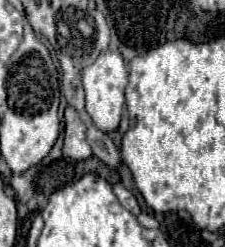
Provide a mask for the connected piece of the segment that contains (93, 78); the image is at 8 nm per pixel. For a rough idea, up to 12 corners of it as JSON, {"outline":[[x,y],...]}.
{"outline":[[105,51],[83,69],[87,113],[117,131],[127,77],[123,57]]}

